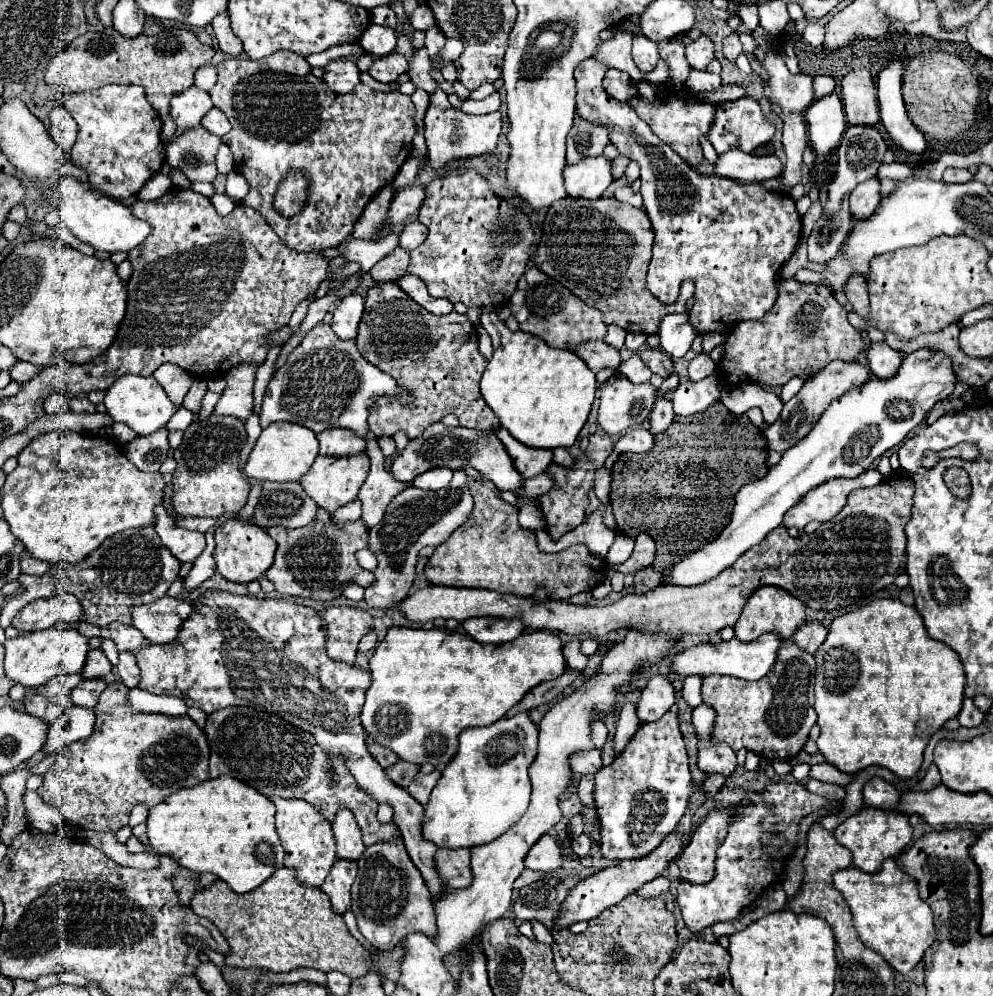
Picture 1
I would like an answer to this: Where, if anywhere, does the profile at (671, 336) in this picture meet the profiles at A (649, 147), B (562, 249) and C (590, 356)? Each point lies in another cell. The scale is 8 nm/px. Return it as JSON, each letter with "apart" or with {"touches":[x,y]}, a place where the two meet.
{"A":{"touches":[691,324]},"B":{"touches":[664,315]},"C":"apart"}

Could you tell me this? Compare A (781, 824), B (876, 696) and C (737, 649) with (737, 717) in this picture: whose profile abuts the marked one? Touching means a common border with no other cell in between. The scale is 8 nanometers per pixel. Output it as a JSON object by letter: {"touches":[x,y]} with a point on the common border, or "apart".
{"A":"apart","B":{"touches":[813,689]},"C":{"touches":[745,678]}}

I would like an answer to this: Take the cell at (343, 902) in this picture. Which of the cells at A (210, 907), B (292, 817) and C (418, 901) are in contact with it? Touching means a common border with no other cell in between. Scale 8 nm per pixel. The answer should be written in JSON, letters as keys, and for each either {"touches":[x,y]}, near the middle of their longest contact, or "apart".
{"A":{"touches":[330,901]},"B":{"touches":[328,872]},"C":{"touches":[351,885]}}

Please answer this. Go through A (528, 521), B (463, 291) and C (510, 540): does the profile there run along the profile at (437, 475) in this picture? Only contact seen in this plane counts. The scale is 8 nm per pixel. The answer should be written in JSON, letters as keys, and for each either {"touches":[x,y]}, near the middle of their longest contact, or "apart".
{"A":"apart","B":"apart","C":"apart"}

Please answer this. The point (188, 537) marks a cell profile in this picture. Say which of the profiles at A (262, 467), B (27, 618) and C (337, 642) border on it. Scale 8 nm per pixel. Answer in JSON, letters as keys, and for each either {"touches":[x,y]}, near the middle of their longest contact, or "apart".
{"A":"apart","B":"apart","C":"apart"}

